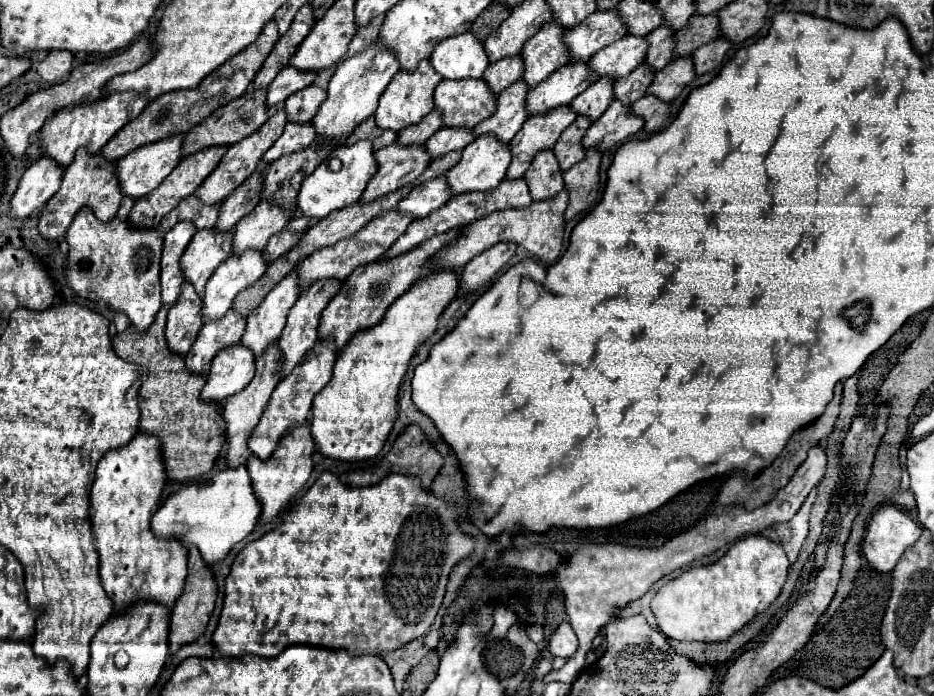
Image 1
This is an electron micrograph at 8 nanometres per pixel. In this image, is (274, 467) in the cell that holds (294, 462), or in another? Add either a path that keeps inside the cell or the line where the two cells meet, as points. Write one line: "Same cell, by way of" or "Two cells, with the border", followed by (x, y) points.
Same cell, by way of (274, 464)

